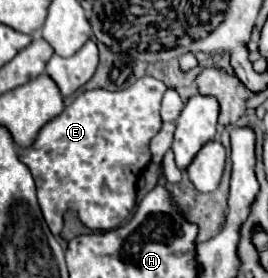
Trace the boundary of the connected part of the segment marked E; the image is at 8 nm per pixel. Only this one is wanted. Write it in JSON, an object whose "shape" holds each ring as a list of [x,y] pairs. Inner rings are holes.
{"shape":[[[141,77],[123,91],[83,91],[65,111],[43,125],[31,147],[19,149],[19,159],[31,169],[43,217],[53,235],[61,233],[63,213],[75,211],[91,231],[117,229],[137,201],[137,177],[149,165],[149,143],[161,129],[161,97],[165,83]]]}

